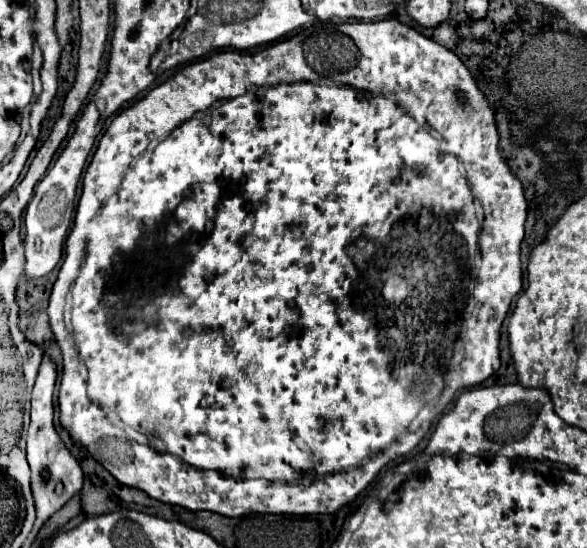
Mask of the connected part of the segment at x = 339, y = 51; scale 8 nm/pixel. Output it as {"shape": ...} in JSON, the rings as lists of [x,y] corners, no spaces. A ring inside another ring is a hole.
{"shape":[[[378,20],[378,22],[350,22],[350,24],[316,24],[316,26],[310,26],[310,28],[304,28],[304,30],[300,30],[300,32],[298,32],[298,34],[296,34],[296,36],[292,36],[292,38],[288,38],[288,40],[282,40],[282,42],[276,42],[276,44],[272,44],[272,46],[266,46],[266,48],[262,48],[262,50],[258,50],[258,52],[252,52],[252,54],[242,54],[242,52],[234,52],[234,50],[228,50],[228,52],[216,52],[216,54],[212,54],[212,56],[210,56],[210,58],[206,58],[206,60],[198,60],[198,61],[195,61],[195,62],[192,62],[192,63],[190,63],[190,64],[188,64],[188,65],[186,65],[186,66],[184,66],[184,67],[183,67],[183,68],[182,68],[182,69],[180,69],[180,72],[178,72],[178,74],[176,74],[176,76],[172,76],[172,78],[170,78],[170,80],[166,80],[166,82],[164,82],[164,84],[160,84],[160,86],[156,86],[156,88],[154,88],[154,90],[150,90],[150,92],[148,92],[148,94],[146,94],[146,96],[144,96],[144,98],[142,98],[142,100],[138,100],[138,102],[136,102],[136,104],[134,104],[134,106],[130,106],[130,108],[126,108],[126,110],[124,110],[124,112],[120,112],[120,114],[118,114],[118,116],[116,116],[116,118],[114,118],[114,120],[112,120],[112,124],[110,124],[110,126],[108,126],[108,130],[106,130],[106,132],[104,132],[104,136],[102,136],[102,138],[100,138],[100,142],[98,142],[98,148],[96,148],[96,152],[94,152],[94,156],[92,156],[92,162],[90,162],[90,166],[88,166],[88,170],[86,170],[86,174],[84,174],[84,177],[83,177],[83,184],[82,184],[82,196],[80,196],[80,202],[78,202],[78,208],[76,208],[76,218],[74,218],[74,228],[72,228],[72,232],[70,232],[70,234],[68,234],[68,240],[66,240],[66,258],[64,258],[64,262],[62,262],[62,268],[60,268],[60,272],[58,272],[58,278],[56,278],[56,282],[54,282],[54,286],[52,286],[52,294],[50,294],[50,302],[48,302],[48,310],[46,310],[46,312],[48,312],[48,318],[50,318],[50,328],[52,328],[52,332],[54,332],[54,338],[56,338],[56,342],[58,342],[58,346],[60,346],[60,350],[62,350],[62,358],[64,358],[64,374],[62,374],[62,384],[60,384],[60,394],[58,394],[58,406],[60,406],[60,424],[62,424],[62,428],[66,428],[66,430],[68,430],[68,434],[70,434],[70,438],[72,438],[72,440],[74,440],[74,442],[80,442],[80,444],[82,444],[82,446],[84,446],[84,448],[86,448],[86,450],[88,450],[88,452],[90,452],[90,456],[92,456],[92,458],[94,458],[94,460],[96,460],[96,462],[100,462],[100,464],[102,464],[102,466],[104,466],[104,468],[106,468],[106,470],[108,470],[108,472],[110,472],[110,474],[112,474],[112,476],[114,476],[114,478],[116,478],[116,480],[118,480],[118,482],[120,482],[120,484],[124,484],[124,486],[130,486],[130,488],[138,488],[138,490],[142,490],[142,492],[146,492],[146,494],[148,494],[148,496],[150,496],[150,498],[156,498],[156,500],[160,500],[160,502],[164,502],[164,504],[176,504],[176,506],[182,506],[182,508],[188,508],[188,510],[210,510],[210,512],[216,512],[216,514],[222,514],[222,516],[228,516],[228,518],[238,518],[238,516],[244,516],[244,514],[250,514],[250,512],[258,512],[258,514],[296,514],[296,516],[304,516],[304,514],[334,514],[334,512],[338,512],[338,510],[340,510],[340,508],[342,508],[342,506],[348,506],[348,504],[350,504],[350,502],[354,502],[354,500],[356,500],[356,496],[358,496],[358,494],[360,494],[360,492],[362,492],[362,490],[364,490],[364,488],[366,488],[366,486],[368,486],[368,484],[370,484],[370,482],[372,482],[372,480],[374,480],[374,478],[376,478],[376,474],[378,474],[378,472],[380,472],[380,468],[382,468],[382,466],[386,466],[386,464],[388,464],[388,463],[389,463],[389,462],[390,462],[390,461],[392,461],[392,460],[395,460],[395,459],[397,459],[397,458],[399,458],[399,457],[403,457],[403,456],[406,456],[406,455],[407,455],[407,454],[409,454],[409,453],[410,453],[410,450],[414,450],[414,448],[416,448],[416,446],[418,446],[418,442],[420,442],[420,440],[422,440],[422,438],[424,438],[424,436],[425,436],[425,434],[426,434],[426,433],[427,433],[427,432],[428,432],[428,431],[429,431],[429,429],[430,429],[430,427],[431,427],[431,425],[432,425],[432,422],[433,422],[433,421],[434,421],[434,419],[436,419],[436,416],[439,416],[439,415],[441,415],[441,414],[443,414],[443,412],[444,412],[444,410],[445,410],[445,408],[446,408],[446,404],[448,404],[448,402],[450,402],[450,400],[453,400],[453,399],[454,399],[454,397],[455,397],[455,395],[456,395],[456,392],[458,392],[458,390],[460,390],[460,388],[468,388],[468,386],[476,386],[476,384],[482,384],[482,383],[483,383],[483,382],[484,382],[484,380],[486,380],[486,378],[490,378],[490,376],[492,376],[492,374],[494,374],[494,372],[496,372],[496,370],[498,370],[498,368],[500,368],[500,348],[498,348],[498,340],[500,340],[500,326],[502,326],[502,322],[504,322],[504,318],[506,318],[506,314],[508,314],[508,310],[510,310],[510,304],[512,304],[512,298],[514,298],[514,296],[516,296],[516,294],[518,294],[518,292],[520,292],[520,290],[522,290],[522,262],[520,262],[520,244],[522,244],[522,238],[524,238],[524,222],[526,222],[526,206],[528,206],[528,204],[526,204],[526,198],[524,198],[524,190],[522,190],[522,182],[520,182],[520,180],[518,180],[518,178],[516,178],[516,176],[514,176],[514,174],[512,174],[512,170],[510,170],[510,166],[508,166],[508,164],[506,164],[506,160],[504,160],[504,158],[502,158],[502,156],[500,156],[500,150],[498,150],[498,132],[496,132],[496,124],[494,124],[494,112],[492,112],[492,110],[490,110],[490,106],[488,106],[488,102],[486,102],[486,98],[484,98],[484,94],[482,94],[482,92],[480,92],[480,88],[478,88],[478,84],[476,84],[476,80],[474,80],[474,78],[472,78],[472,74],[470,74],[470,70],[468,70],[468,68],[466,68],[466,66],[464,66],[464,64],[462,64],[462,60],[460,60],[460,58],[458,58],[458,56],[456,56],[456,54],[454,54],[454,52],[452,52],[452,50],[448,50],[448,48],[446,48],[446,46],[442,46],[442,44],[436,44],[436,42],[434,42],[434,40],[430,40],[430,38],[426,38],[426,36],[422,36],[422,34],[420,34],[420,32],[416,32],[416,30],[414,30],[414,28],[410,28],[410,26],[406,26],[406,24],[402,24],[402,22],[398,22],[398,20]],[[330,80],[332,80],[332,82],[334,82],[334,84],[332,84],[332,86],[324,86],[324,84],[326,84],[326,82],[330,82]],[[248,84],[254,84],[254,86],[264,86],[264,84],[268,84],[268,86],[270,86],[270,88],[258,88],[258,90],[254,90],[254,92],[246,92],[246,94],[242,94],[242,88],[244,88],[244,86],[248,86]],[[458,90],[460,90],[460,94],[464,94],[464,96],[460,96],[460,102],[458,102],[458,100],[456,100],[456,94],[458,94]],[[216,100],[224,100],[224,102],[222,102],[222,104],[220,104],[220,106],[218,106],[218,108],[210,108],[210,106],[212,106],[212,104],[214,104],[214,102],[216,102]],[[416,120],[418,120],[418,122],[420,122],[420,124],[424,124],[424,126],[426,126],[426,128],[428,128],[428,130],[432,130],[432,132],[434,132],[434,134],[438,134],[438,136],[442,136],[442,138],[444,138],[444,142],[446,142],[446,152],[448,152],[448,154],[452,154],[452,156],[448,156],[448,154],[446,154],[446,152],[442,152],[442,146],[440,146],[440,140],[436,140],[436,138],[434,138],[434,136],[432,136],[432,134],[430,134],[430,132],[428,132],[428,130],[426,130],[426,128],[422,128],[422,126],[420,126],[420,124],[418,124],[418,122],[416,122]],[[400,226],[402,226],[402,228],[404,228],[404,226],[406,226],[406,228],[410,228],[410,230],[412,230],[412,228],[418,228],[418,230],[414,230],[414,232],[418,232],[418,236],[420,236],[420,238],[422,238],[422,236],[424,236],[424,234],[426,234],[426,236],[424,236],[424,238],[426,238],[426,240],[414,240],[414,234],[410,234],[410,236],[402,236],[402,238],[400,238]],[[472,294],[474,294],[474,298],[475,298],[475,300],[476,300],[476,301],[477,301],[477,302],[478,302],[478,304],[479,304],[479,305],[480,305],[480,314],[477,314],[477,316],[476,316],[476,312],[474,312],[474,306],[472,306],[472,312],[470,312],[470,316],[468,316],[468,318],[466,318],[466,308],[468,308],[468,306],[470,306],[470,300],[472,300]],[[69,305],[71,305],[71,311],[72,311],[72,322],[71,322],[71,321],[70,321],[70,323],[69,323],[69,322],[68,322],[68,321],[67,321],[67,319],[65,319],[65,317],[64,317],[64,316],[62,316],[62,314],[64,314],[64,311],[65,311],[65,308],[66,308],[66,306],[69,306]],[[388,330],[392,330],[392,332],[402,332],[402,338],[398,338],[398,336],[392,336],[392,340],[390,340],[390,338],[388,338],[388,336],[390,336],[390,334],[388,334]],[[464,331],[465,331],[465,335],[466,335],[466,333],[468,333],[468,331],[469,331],[469,335],[470,335],[470,336],[469,336],[469,338],[468,338],[468,340],[466,340],[466,341],[464,341],[464,342],[463,342],[463,347],[464,347],[464,359],[463,359],[463,360],[462,360],[462,357],[463,357],[463,351],[462,351],[462,348],[463,348],[463,347],[461,347],[461,345],[460,345],[460,344],[462,344],[462,334],[464,334]],[[114,438],[120,438],[120,440],[122,440],[122,444],[120,444],[120,442],[118,442],[118,444],[114,444]],[[376,452],[378,452],[378,456],[374,456],[374,458],[368,458],[368,460],[366,460],[366,462],[362,462],[362,464],[360,464],[360,466],[356,466],[356,464],[358,464],[358,462],[360,462],[360,460],[364,460],[364,458],[366,458],[366,456],[372,456],[372,454],[376,454]],[[326,472],[332,472],[332,474],[328,474],[328,476],[324,476],[324,480],[310,480],[310,482],[294,482],[294,484],[284,484],[284,482],[292,482],[292,480],[296,480],[296,478],[304,478],[304,476],[308,476],[308,474],[326,474]]]}

